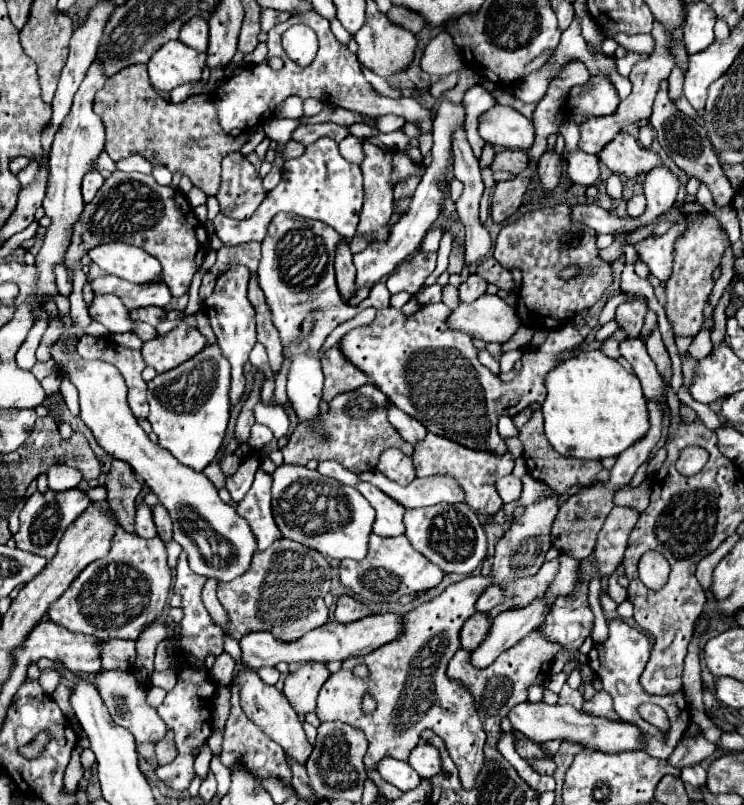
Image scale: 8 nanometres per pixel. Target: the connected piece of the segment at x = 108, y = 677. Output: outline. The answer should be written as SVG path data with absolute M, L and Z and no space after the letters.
M99 671L97 673L97 681L95 681L111 717L115 719L117 725L125 727L137 743L159 743L165 737L165 729L167 725L163 723L163 719L157 715L157 711L153 707L147 705L145 701L145 693L147 689L139 687L139 683L133 677L133 671L129 673L115 673L115 671Z

